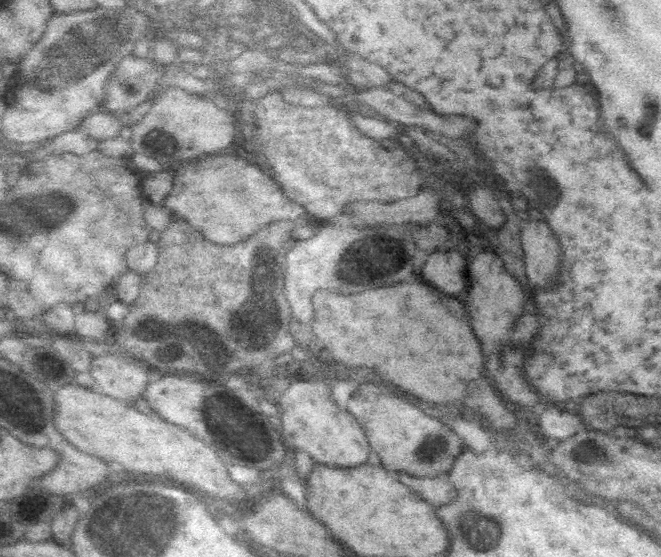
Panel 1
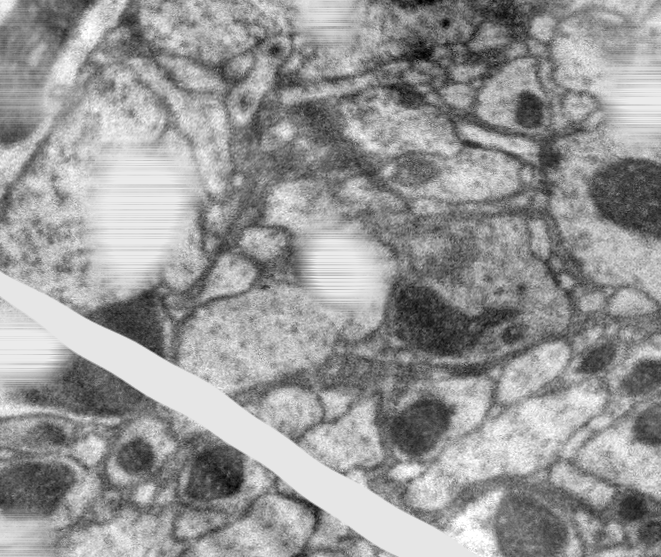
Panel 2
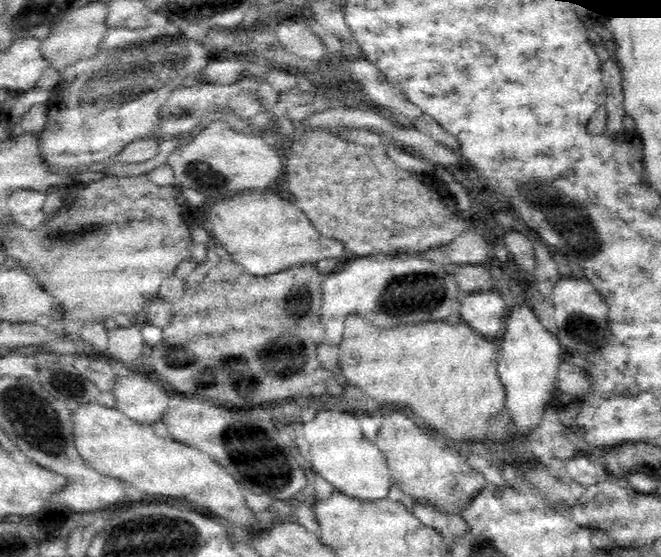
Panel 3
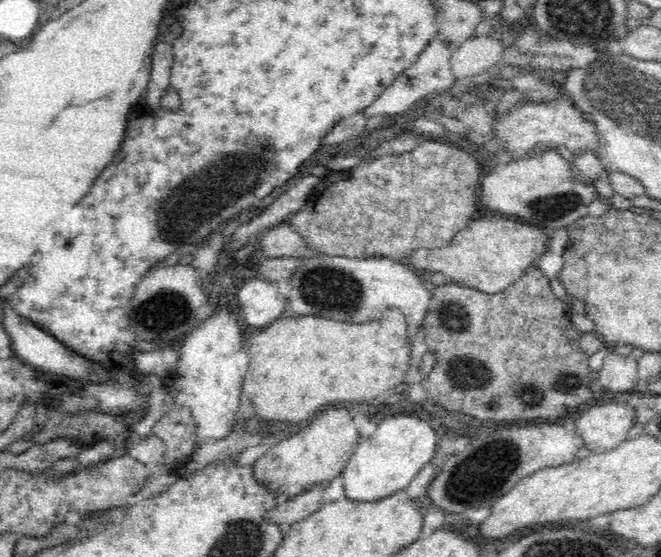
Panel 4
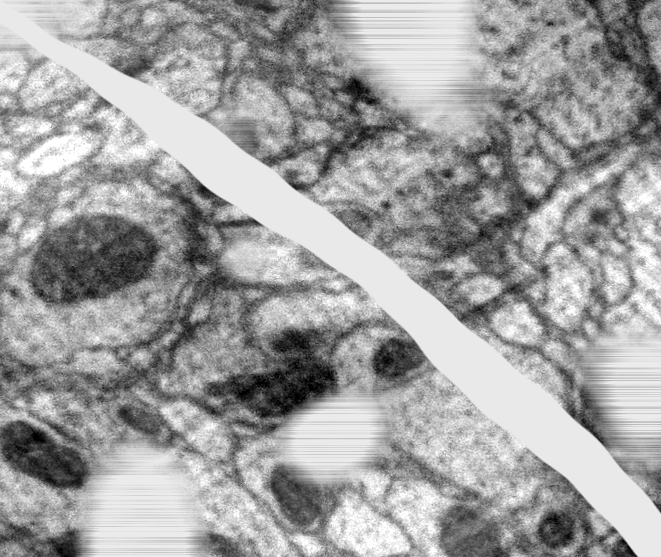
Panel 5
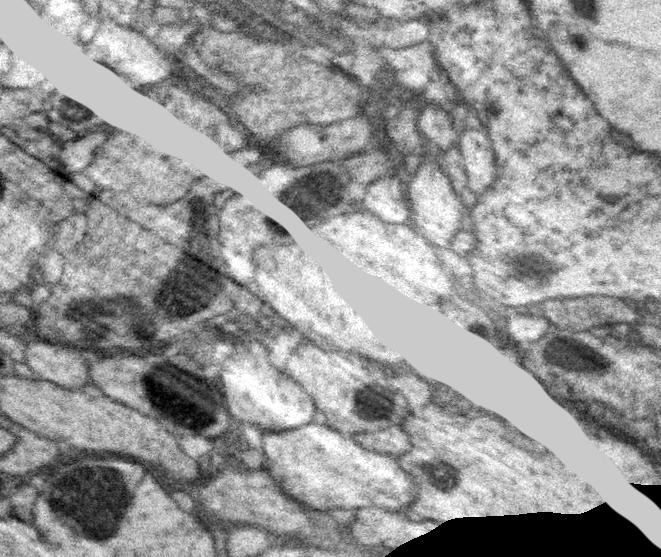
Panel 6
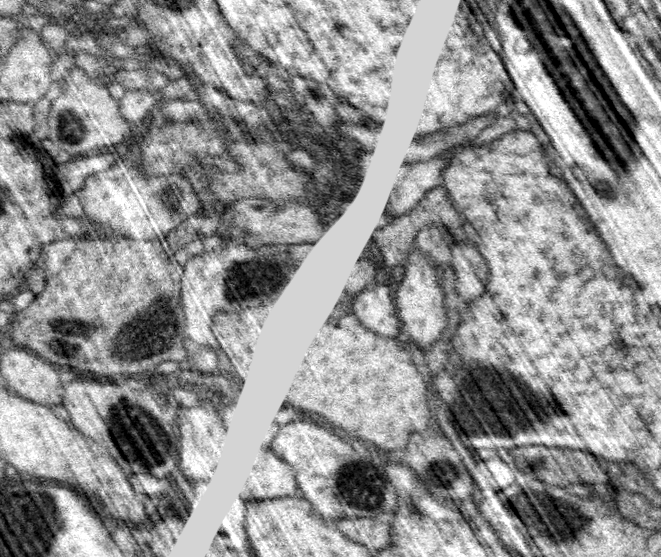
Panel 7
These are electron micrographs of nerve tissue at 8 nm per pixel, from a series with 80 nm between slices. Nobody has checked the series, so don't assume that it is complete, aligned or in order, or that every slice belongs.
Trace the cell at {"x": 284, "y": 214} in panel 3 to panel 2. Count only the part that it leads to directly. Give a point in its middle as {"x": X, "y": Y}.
{"x": 479, "y": 174}

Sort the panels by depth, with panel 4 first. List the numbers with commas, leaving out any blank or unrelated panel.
4, 3, 1, 6, 7, 2, 5

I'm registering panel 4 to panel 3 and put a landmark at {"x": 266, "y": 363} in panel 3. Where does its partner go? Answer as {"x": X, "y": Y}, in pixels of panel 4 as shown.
{"x": 478, "y": 381}

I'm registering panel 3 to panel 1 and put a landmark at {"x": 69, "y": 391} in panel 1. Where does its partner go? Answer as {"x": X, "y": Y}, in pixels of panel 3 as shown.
{"x": 95, "y": 414}

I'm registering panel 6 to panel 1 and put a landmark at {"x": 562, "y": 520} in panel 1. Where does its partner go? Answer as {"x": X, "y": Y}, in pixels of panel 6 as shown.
{"x": 514, "y": 452}

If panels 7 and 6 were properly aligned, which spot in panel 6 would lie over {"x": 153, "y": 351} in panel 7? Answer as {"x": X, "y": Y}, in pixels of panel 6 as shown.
{"x": 190, "y": 312}

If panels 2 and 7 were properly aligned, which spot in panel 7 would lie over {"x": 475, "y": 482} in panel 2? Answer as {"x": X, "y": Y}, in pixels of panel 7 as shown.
{"x": 81, "y": 492}

